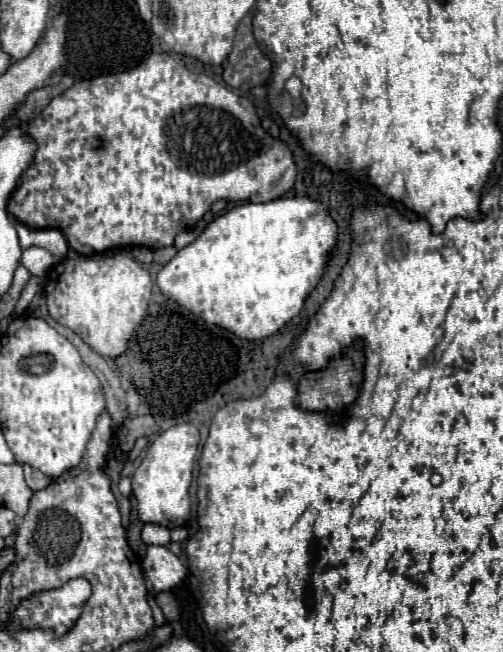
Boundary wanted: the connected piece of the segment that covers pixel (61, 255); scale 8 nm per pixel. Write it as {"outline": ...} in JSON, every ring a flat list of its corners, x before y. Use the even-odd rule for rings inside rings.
{"outline":[[14,222,16,230,18,230,18,238,20,238,20,248,26,250,30,246,40,246,46,248,48,252,52,252,58,260,64,260,68,254,68,244,66,238,62,236,60,230,54,228,42,228,42,230,32,230,20,222]]}

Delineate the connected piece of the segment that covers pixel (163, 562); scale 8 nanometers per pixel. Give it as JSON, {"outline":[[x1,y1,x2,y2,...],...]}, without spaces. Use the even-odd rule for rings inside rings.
{"outline":[[148,546,146,558,142,560,142,570,146,586,152,594,178,586,188,574,182,560,164,546]]}

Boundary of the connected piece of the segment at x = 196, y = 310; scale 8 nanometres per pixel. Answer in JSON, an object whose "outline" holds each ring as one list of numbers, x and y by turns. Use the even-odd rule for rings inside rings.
{"outline":[[292,196,264,204,242,204,212,220,206,230,182,248,156,276,160,290,202,320,222,326,240,338,262,340,276,334,300,314,306,298,326,272,330,252,338,242,338,224,330,208,318,200]]}

